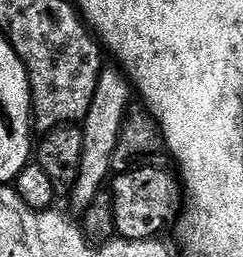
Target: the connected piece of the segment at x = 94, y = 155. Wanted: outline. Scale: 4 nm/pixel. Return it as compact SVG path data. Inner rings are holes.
M104 68L96 83L95 94L88 107L88 113L81 121L83 131L83 156L79 167L79 177L69 196L69 202L77 213L83 213L90 207L98 193L103 189L112 172L115 145L121 132L122 121L131 105L133 89L128 78L116 68Z

